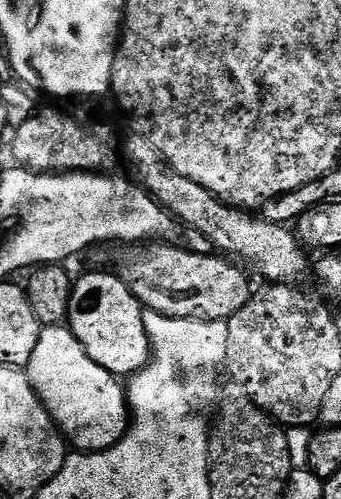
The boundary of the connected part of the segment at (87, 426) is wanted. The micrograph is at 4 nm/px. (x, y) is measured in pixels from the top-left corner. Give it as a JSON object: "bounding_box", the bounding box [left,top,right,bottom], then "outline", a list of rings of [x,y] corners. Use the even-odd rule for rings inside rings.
{"bounding_box":[25,325,129,453],"outline":[[[49,325],[40,328],[37,348],[33,350],[33,359],[25,366],[25,372],[33,391],[49,411],[49,415],[59,427],[59,432],[78,452],[100,453],[113,447],[127,433],[129,428],[129,406],[127,395],[120,378],[114,377],[105,367],[93,363],[81,347],[79,340],[71,334],[70,328],[63,325]]]}

